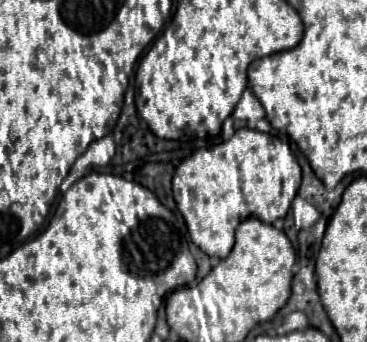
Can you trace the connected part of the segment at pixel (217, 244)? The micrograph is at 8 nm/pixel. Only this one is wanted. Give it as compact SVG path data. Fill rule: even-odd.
M241 128L219 144L187 156L173 176L173 198L185 218L191 240L207 254L225 258L235 242L235 226L255 214L263 222L285 218L301 184L301 168L289 144L277 136Z

